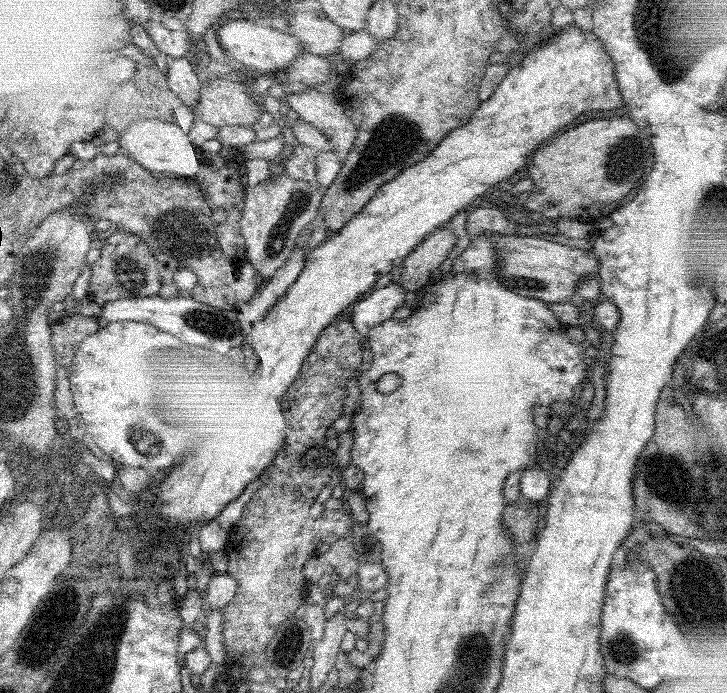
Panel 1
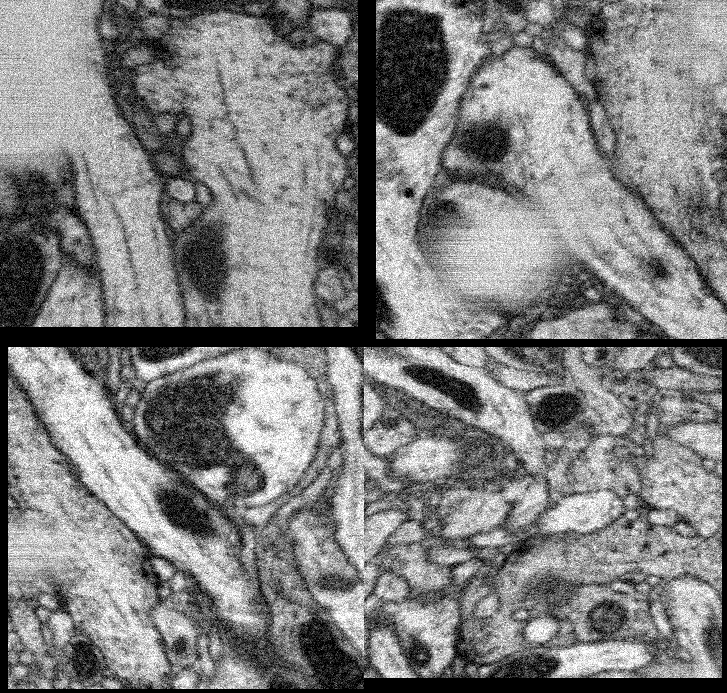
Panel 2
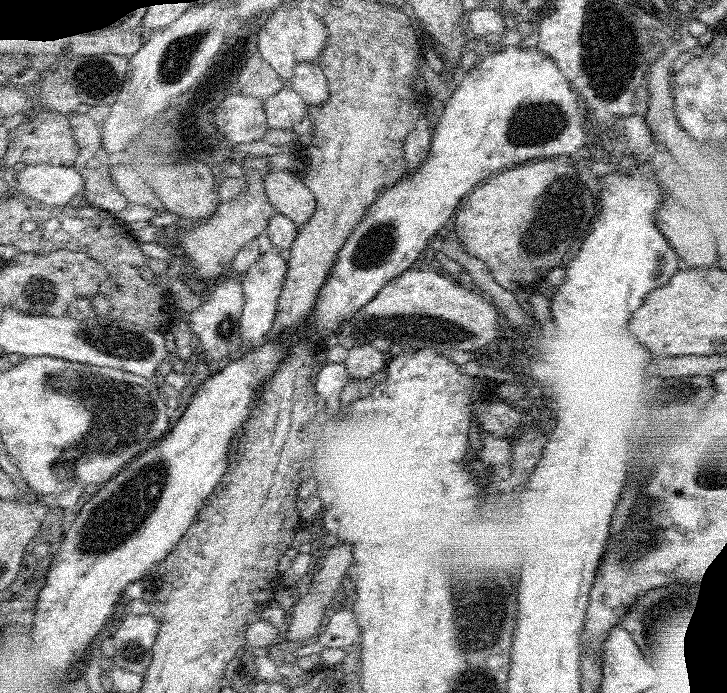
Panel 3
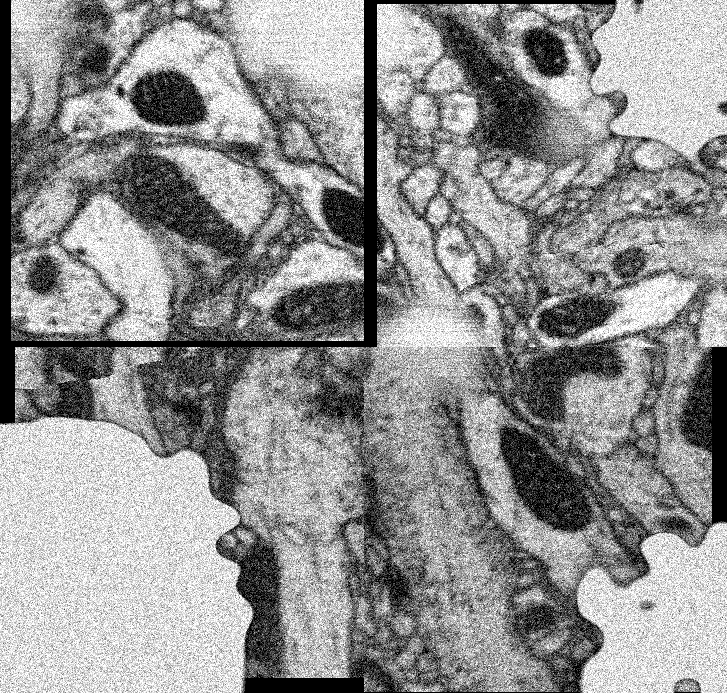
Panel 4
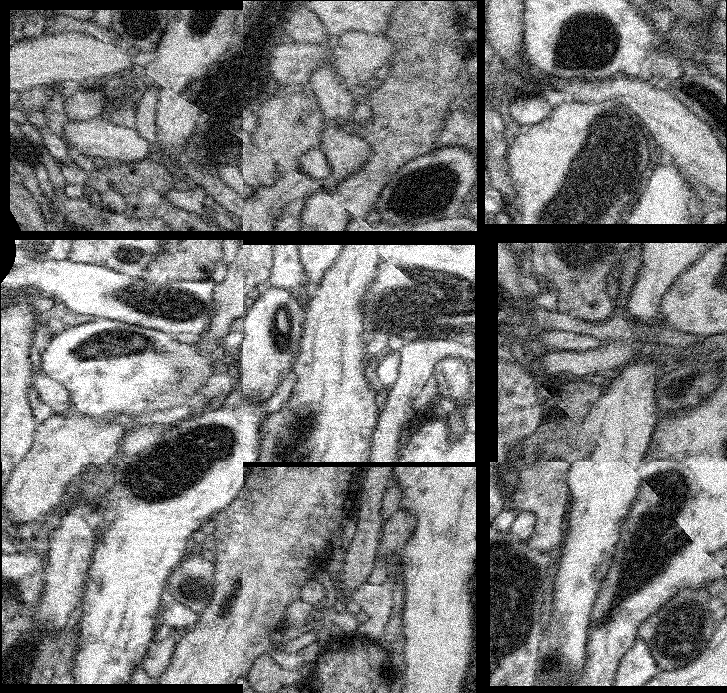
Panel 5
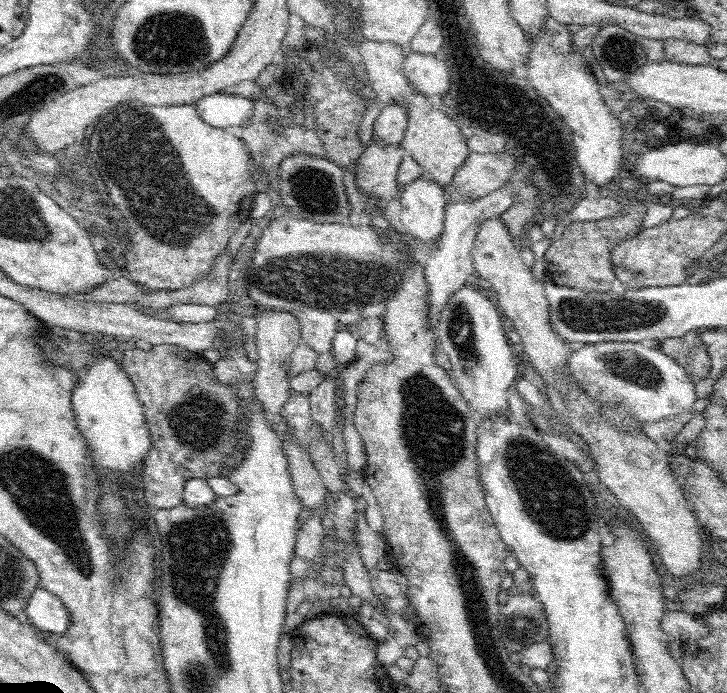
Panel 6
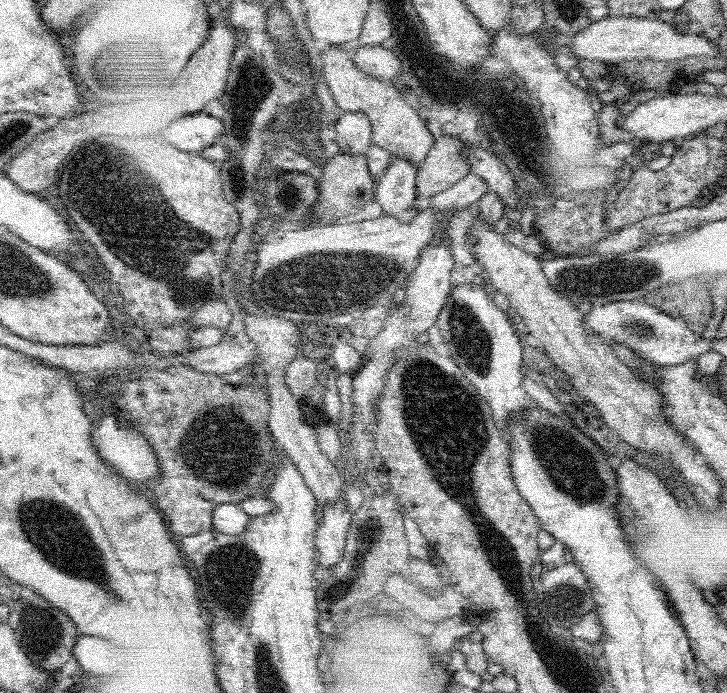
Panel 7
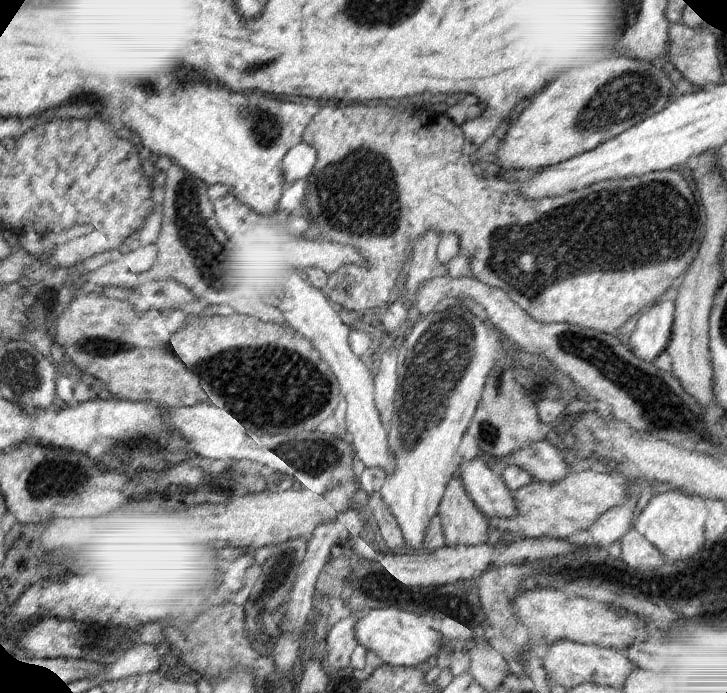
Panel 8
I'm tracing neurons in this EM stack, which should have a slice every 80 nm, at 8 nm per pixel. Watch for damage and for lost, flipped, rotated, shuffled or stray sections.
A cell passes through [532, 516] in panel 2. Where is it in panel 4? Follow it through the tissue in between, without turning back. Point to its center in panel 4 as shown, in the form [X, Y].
[560, 178]

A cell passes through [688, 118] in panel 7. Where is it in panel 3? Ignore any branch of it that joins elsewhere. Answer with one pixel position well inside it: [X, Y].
[54, 186]

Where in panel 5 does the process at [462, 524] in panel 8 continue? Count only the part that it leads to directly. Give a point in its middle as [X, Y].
[258, 168]

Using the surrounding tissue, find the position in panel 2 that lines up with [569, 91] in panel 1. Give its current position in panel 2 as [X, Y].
[514, 137]

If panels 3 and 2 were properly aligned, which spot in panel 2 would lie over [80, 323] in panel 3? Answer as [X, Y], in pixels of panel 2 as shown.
[568, 645]

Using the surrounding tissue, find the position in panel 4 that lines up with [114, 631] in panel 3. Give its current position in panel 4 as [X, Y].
[552, 595]

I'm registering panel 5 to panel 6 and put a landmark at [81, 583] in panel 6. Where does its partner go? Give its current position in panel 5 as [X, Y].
[602, 637]

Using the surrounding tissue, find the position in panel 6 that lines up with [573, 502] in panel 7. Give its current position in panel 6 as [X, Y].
[548, 532]

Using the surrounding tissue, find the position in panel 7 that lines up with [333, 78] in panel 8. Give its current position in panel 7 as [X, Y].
[148, 538]

